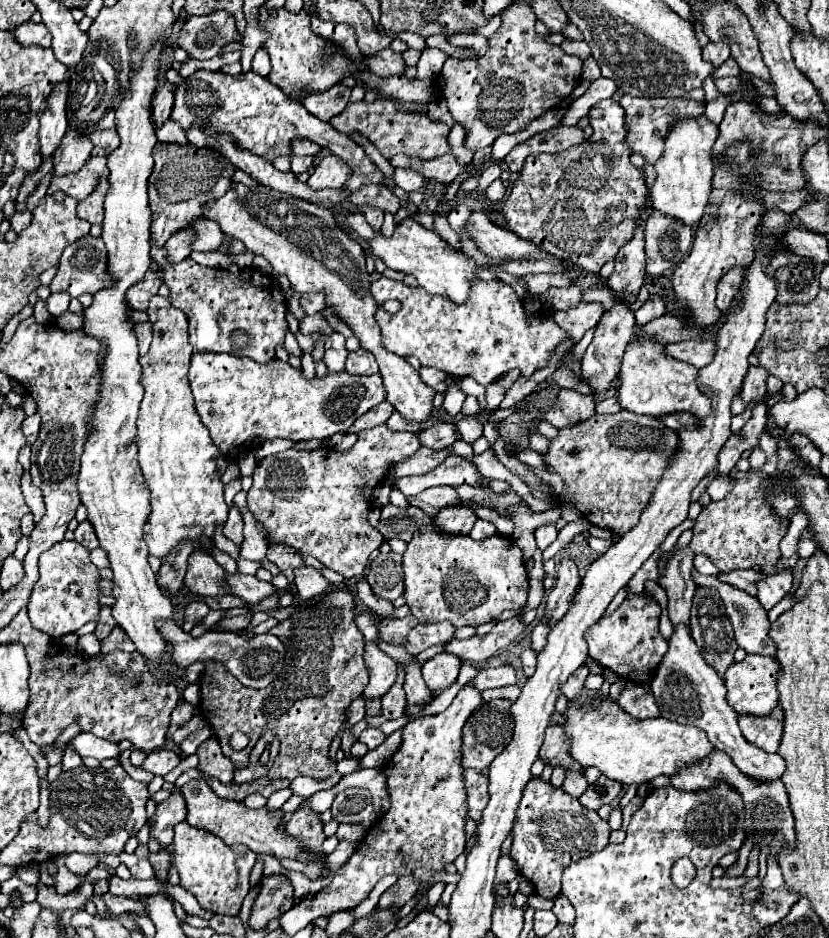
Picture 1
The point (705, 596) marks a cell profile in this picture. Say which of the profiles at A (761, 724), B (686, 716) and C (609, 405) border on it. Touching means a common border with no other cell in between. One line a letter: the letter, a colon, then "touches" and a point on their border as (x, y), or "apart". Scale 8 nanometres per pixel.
A: apart
B: touches (704, 657)
C: apart

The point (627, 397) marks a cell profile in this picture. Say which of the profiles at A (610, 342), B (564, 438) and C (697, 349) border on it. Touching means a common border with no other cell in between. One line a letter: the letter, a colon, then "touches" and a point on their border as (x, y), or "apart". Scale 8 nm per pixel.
A: touches (622, 357)
B: touches (640, 413)
C: touches (678, 359)

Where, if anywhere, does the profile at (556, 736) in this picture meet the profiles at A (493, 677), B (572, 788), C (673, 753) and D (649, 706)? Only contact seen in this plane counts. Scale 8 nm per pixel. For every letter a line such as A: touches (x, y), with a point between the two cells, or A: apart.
A: apart
B: touches (574, 769)
C: touches (569, 748)
D: apart

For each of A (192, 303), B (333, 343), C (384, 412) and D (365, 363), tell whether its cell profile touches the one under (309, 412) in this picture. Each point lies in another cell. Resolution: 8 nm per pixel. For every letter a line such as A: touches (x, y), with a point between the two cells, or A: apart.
A: touches (236, 355)
B: touches (336, 373)
C: touches (365, 413)
D: touches (360, 374)

